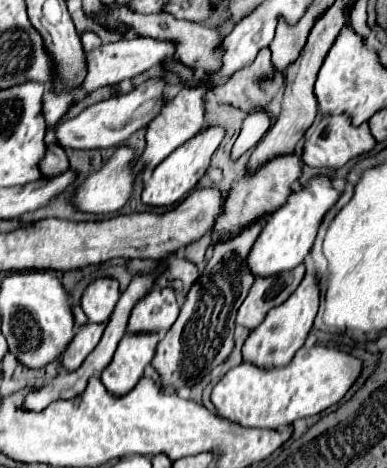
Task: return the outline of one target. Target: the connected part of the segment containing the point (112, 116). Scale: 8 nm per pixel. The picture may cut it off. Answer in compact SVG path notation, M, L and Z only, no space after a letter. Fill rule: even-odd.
M152 77L140 85L136 85L132 91L110 97L106 101L94 103L86 107L78 117L58 123L56 125L56 139L62 147L72 149L108 149L114 145L122 145L132 133L146 127L164 107L164 91L168 83L160 77Z

